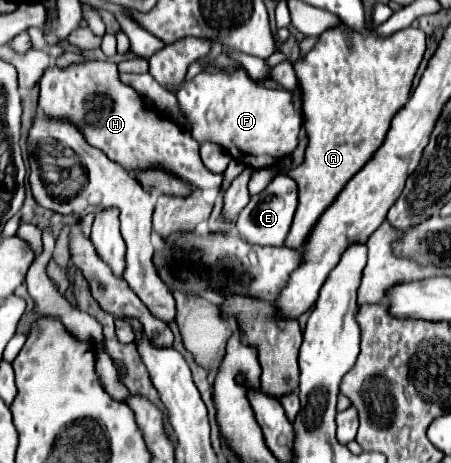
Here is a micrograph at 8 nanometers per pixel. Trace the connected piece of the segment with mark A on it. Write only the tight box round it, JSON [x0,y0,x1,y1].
[283,26,425,250]

